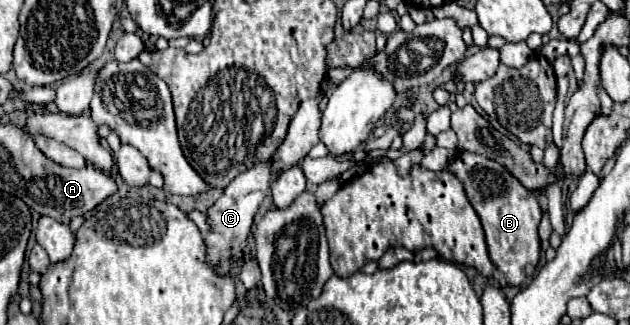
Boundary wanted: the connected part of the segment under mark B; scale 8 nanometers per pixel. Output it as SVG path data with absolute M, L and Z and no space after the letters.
M460 151L456 159L446 167L446 171L454 173L462 181L466 197L478 213L492 263L504 273L508 285L522 285L536 273L540 259L538 223L542 211L538 207L536 195L526 189L510 171L506 171L504 165L498 165L498 161L490 161L488 157L482 157L478 153Z

